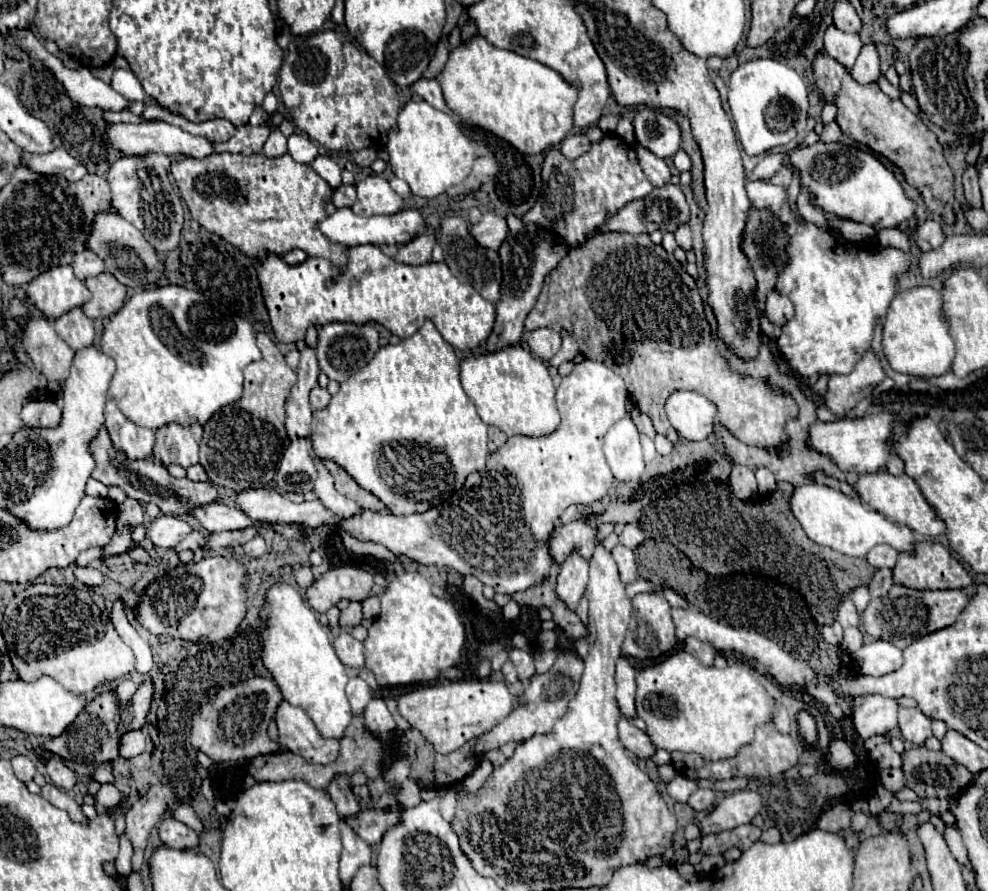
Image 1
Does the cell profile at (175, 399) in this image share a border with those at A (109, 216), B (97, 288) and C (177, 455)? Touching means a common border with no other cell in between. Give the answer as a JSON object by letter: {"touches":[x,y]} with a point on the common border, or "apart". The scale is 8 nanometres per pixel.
{"A":{"touches":[143,288]},"B":{"touches":[118,309]},"C":{"touches":[175,423]}}

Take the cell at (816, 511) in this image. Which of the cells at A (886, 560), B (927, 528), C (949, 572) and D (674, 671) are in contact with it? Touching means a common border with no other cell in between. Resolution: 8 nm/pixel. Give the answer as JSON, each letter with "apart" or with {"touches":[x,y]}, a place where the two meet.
{"A":{"touches":[882,543]},"B":{"touches":[888,518]},"C":{"touches":[911,550]},"D":"apart"}

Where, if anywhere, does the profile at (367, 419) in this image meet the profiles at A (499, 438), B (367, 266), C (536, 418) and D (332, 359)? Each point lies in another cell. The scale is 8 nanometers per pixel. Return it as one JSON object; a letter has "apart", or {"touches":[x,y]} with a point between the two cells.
{"A":{"touches":[486,439]},"B":{"touches":[437,331]},"C":{"touches":[469,397]},"D":{"touches":[361,368]}}

